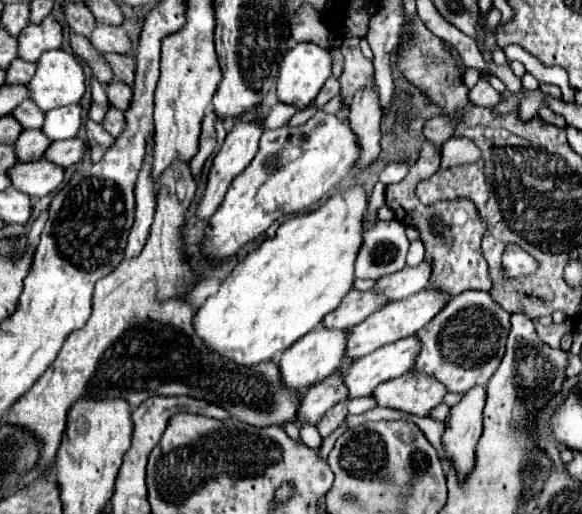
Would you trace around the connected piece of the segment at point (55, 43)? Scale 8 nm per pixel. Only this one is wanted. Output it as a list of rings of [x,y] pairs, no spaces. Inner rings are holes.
[[[47,16],[43,24],[29,24],[19,34],[17,40],[19,40],[19,58],[27,62],[37,62],[43,52],[61,48],[63,28],[53,16]]]

